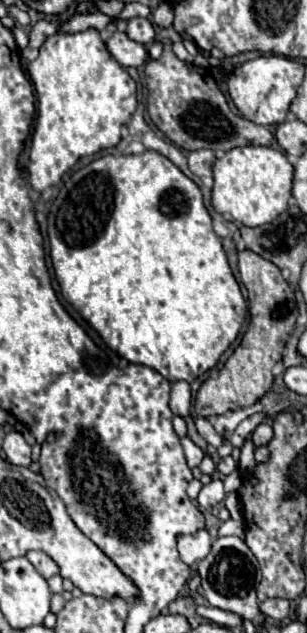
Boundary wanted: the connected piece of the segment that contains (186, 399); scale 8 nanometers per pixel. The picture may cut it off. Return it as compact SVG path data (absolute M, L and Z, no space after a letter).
M173 382L171 384L171 400L169 400L169 406L171 406L171 412L175 416L187 416L189 414L189 402L191 402L191 392L189 392L189 384L187 382Z

